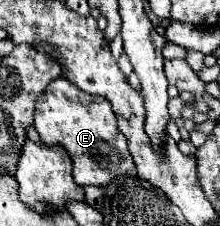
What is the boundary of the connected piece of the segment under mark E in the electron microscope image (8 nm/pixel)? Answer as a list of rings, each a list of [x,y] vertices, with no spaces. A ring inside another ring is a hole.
[[[62,76],[52,80],[38,96],[34,108],[34,128],[46,144],[60,144],[74,164],[74,180],[80,186],[106,186],[118,174],[132,170],[134,162],[126,138],[116,128],[116,116],[106,100],[74,88]]]

